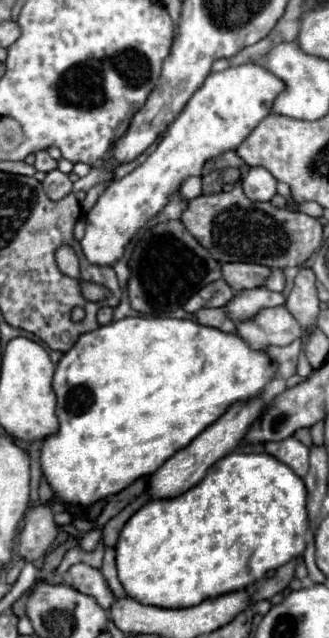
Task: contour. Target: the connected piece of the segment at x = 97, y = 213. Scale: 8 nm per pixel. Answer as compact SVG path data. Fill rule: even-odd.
M246 63L210 73L182 113L168 125L162 141L148 159L126 177L114 179L88 211L86 235L80 241L86 259L92 265L112 267L124 255L130 239L166 207L188 177L200 177L208 159L236 149L252 129L270 115L272 103L282 87L284 83L270 75L260 63Z

